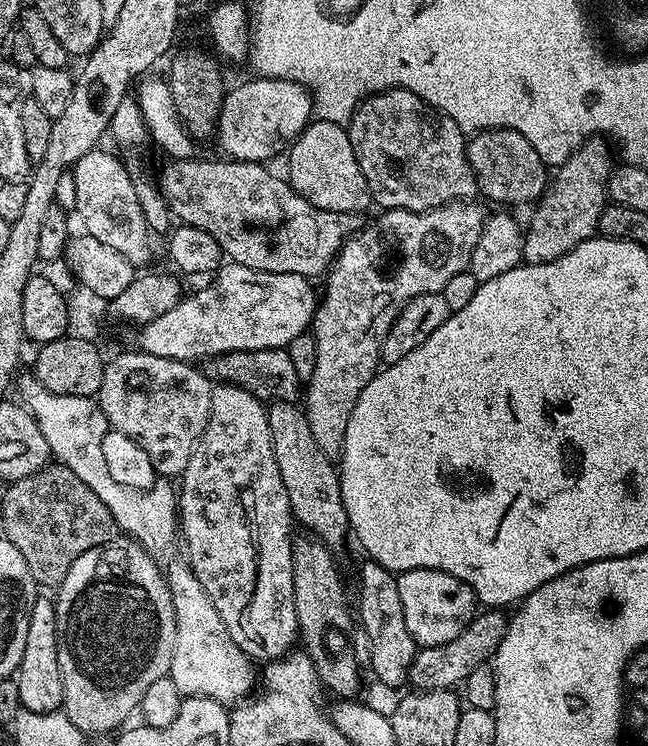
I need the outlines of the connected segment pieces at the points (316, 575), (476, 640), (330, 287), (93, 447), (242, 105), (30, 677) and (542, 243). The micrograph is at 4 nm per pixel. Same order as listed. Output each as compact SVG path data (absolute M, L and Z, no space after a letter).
M303 534L304 536L297 535L292 542L292 573L294 574L294 610L296 611L296 627L298 629L298 640L302 645L303 652L310 658L310 662L314 666L314 670L318 674L321 685L325 689L328 688L332 692L337 692L337 697L340 698L352 698L361 691L362 679L360 680L360 672L362 672L362 666L358 661L355 660L355 652L352 649L352 631L354 629L354 616L350 611L350 602L344 598L344 588L340 582L340 572L336 569L336 560L334 557L333 549L328 548L321 542L317 540L315 536L311 534Z
M480 610L472 617L472 621L450 642L442 646L430 646L420 648L416 653L412 668L408 671L408 680L417 689L427 690L429 688L455 689L463 685L464 679L475 670L477 666L489 663L495 657L498 646L508 629L509 617L500 610Z
M476 202L443 204L428 212L389 208L379 214L380 220L372 220L369 224L367 221L359 232L355 232L340 247L332 267L326 273L328 281L324 284L324 292L322 288L310 325L312 337L316 339L316 361L314 374L306 380L302 407L306 422L310 422L310 434L314 434L314 442L318 442L318 450L330 458L339 457L344 450L344 435L350 414L354 414L354 406L362 390L366 390L381 367L380 343L386 338L396 315L408 301L424 292L443 293L446 282L450 282L454 274L467 269L470 254L478 242L478 234L482 234L486 219L486 212Z
M31 373L21 379L19 377L17 386L22 396L21 403L39 422L49 453L59 463L73 470L98 495L110 510L117 529L143 546L164 573L176 611L170 681L181 692L179 695L184 698L205 696L225 706L243 701L255 684L257 687L258 676L252 673L253 661L238 646L238 642L230 638L222 618L218 618L218 610L214 610L214 602L210 602L206 590L202 590L202 582L198 582L192 567L182 555L182 544L178 539L178 496L173 481L164 478L149 489L142 490L120 484L111 477L102 449L102 440L109 430L108 419L97 399L91 396L54 394Z
M256 76L251 78L252 80L244 80L241 82L237 88L229 87L224 94L224 100L221 102L221 112L220 117L217 118L216 130L214 135L215 142L220 143L220 148L225 157L231 158L233 160L251 160L253 162L268 162L271 156L276 156L285 151L291 145L292 141L308 127L310 121L313 119L314 113L312 110L312 94L307 88L302 84L295 84L292 80L275 80L269 76Z
M37 595L30 610L30 627L26 630L26 650L22 650L22 662L16 669L14 678L18 682L18 698L21 708L34 714L50 714L61 711L64 703L62 694L62 670L58 666L60 639L58 638L58 618L51 595Z
M590 138L565 164L555 169L543 196L531 209L532 221L526 224L524 233L523 263L554 262L597 235L600 215L608 200L608 179L614 167L608 144L607 139Z

